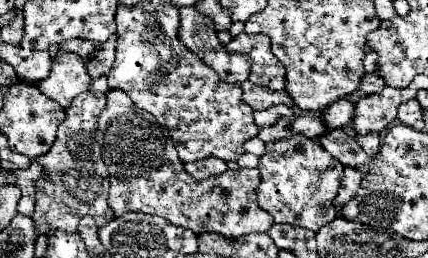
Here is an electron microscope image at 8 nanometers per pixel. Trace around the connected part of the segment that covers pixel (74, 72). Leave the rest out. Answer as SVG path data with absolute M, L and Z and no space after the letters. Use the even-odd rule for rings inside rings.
M59 49L53 62L53 70L49 78L43 80L43 84L37 84L43 88L43 94L57 100L63 108L67 108L73 98L89 88L91 76L85 70L85 64L75 54Z

